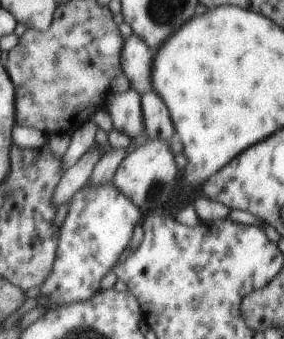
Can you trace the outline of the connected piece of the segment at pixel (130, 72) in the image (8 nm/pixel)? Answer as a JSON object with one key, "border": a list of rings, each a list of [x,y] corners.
{"border":[[[133,33],[127,37],[121,55],[122,73],[129,79],[131,88],[140,95],[151,90],[153,55],[153,49],[149,49],[139,35]]]}

